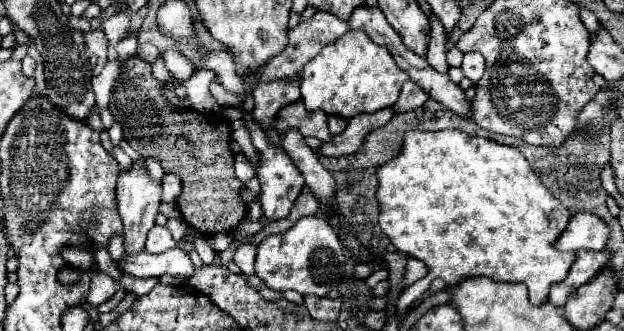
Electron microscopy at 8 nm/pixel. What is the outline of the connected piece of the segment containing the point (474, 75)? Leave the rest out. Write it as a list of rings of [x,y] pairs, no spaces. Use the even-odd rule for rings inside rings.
[[[464,53],[464,59],[462,59],[462,65],[460,65],[462,73],[472,81],[472,83],[478,83],[484,69],[486,69],[486,61],[482,59],[482,53]]]

